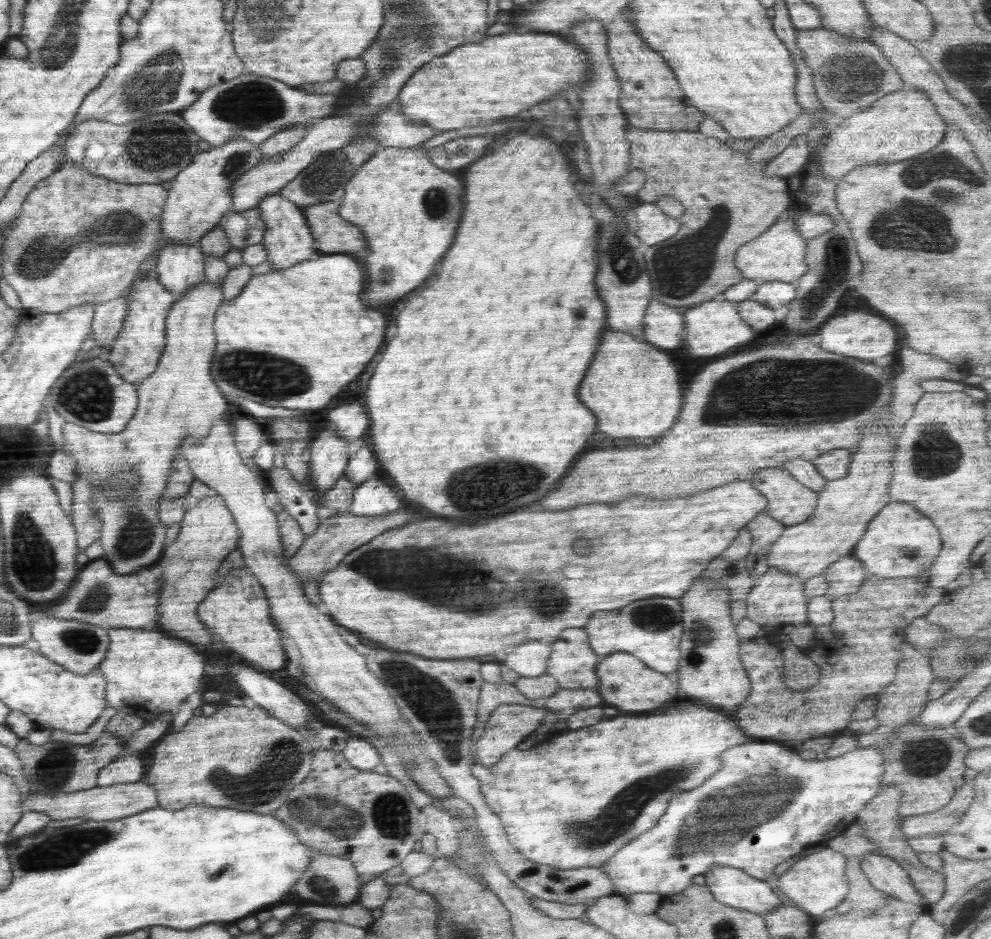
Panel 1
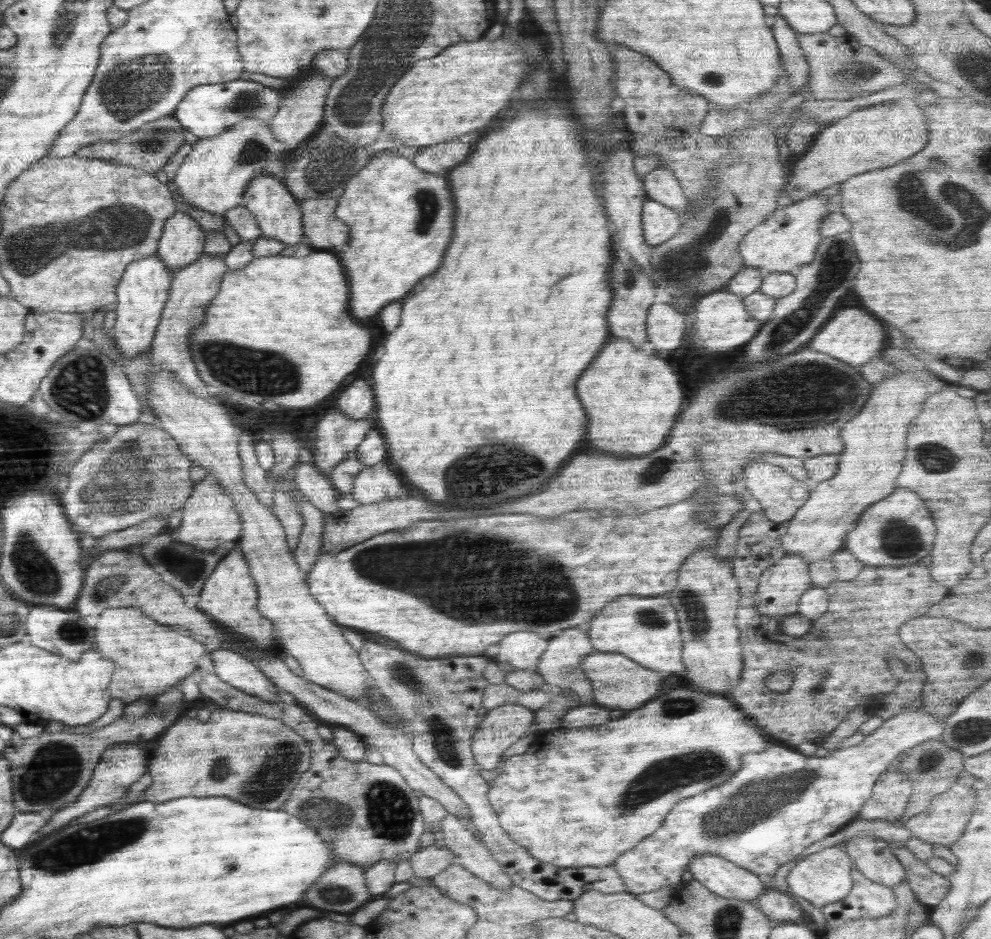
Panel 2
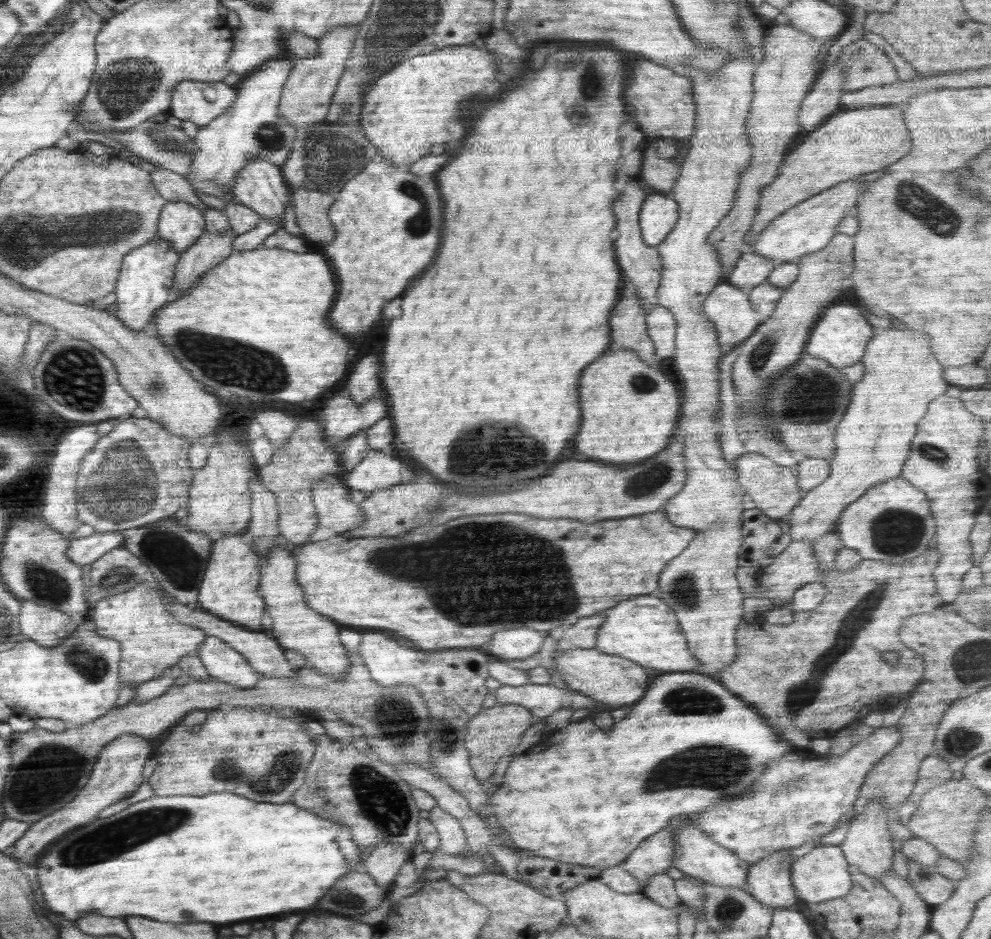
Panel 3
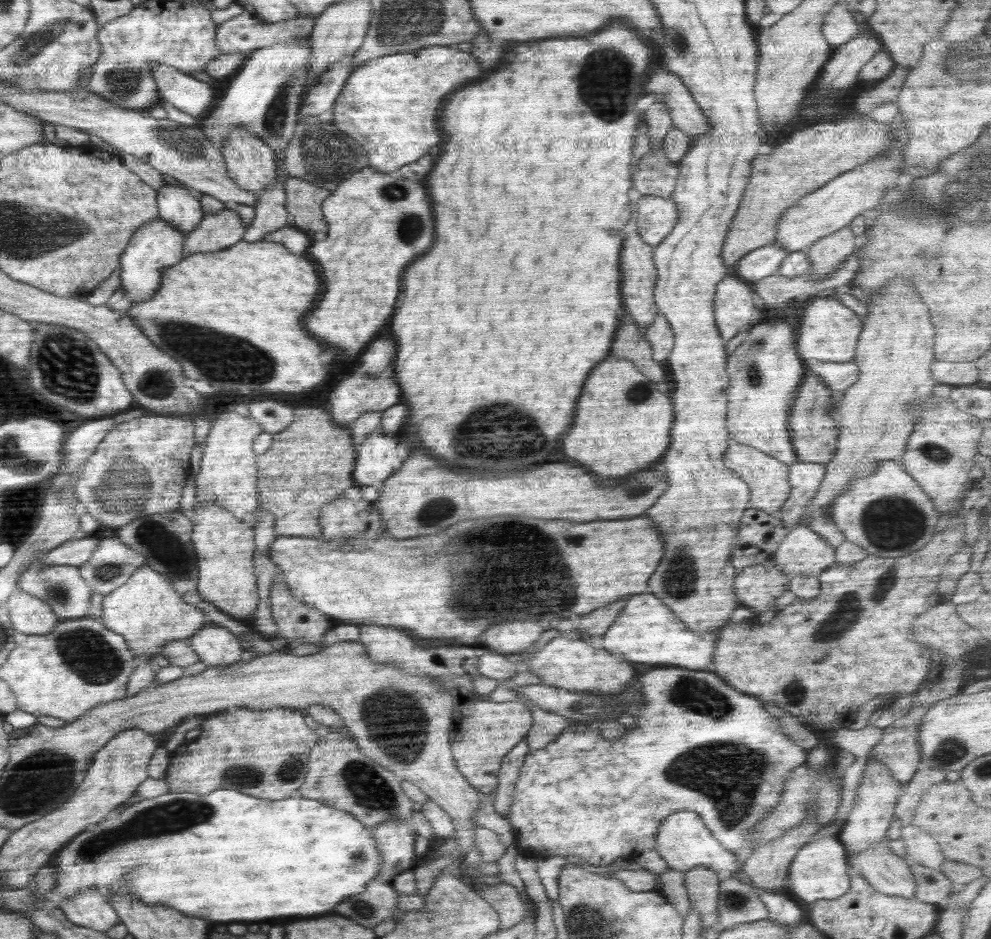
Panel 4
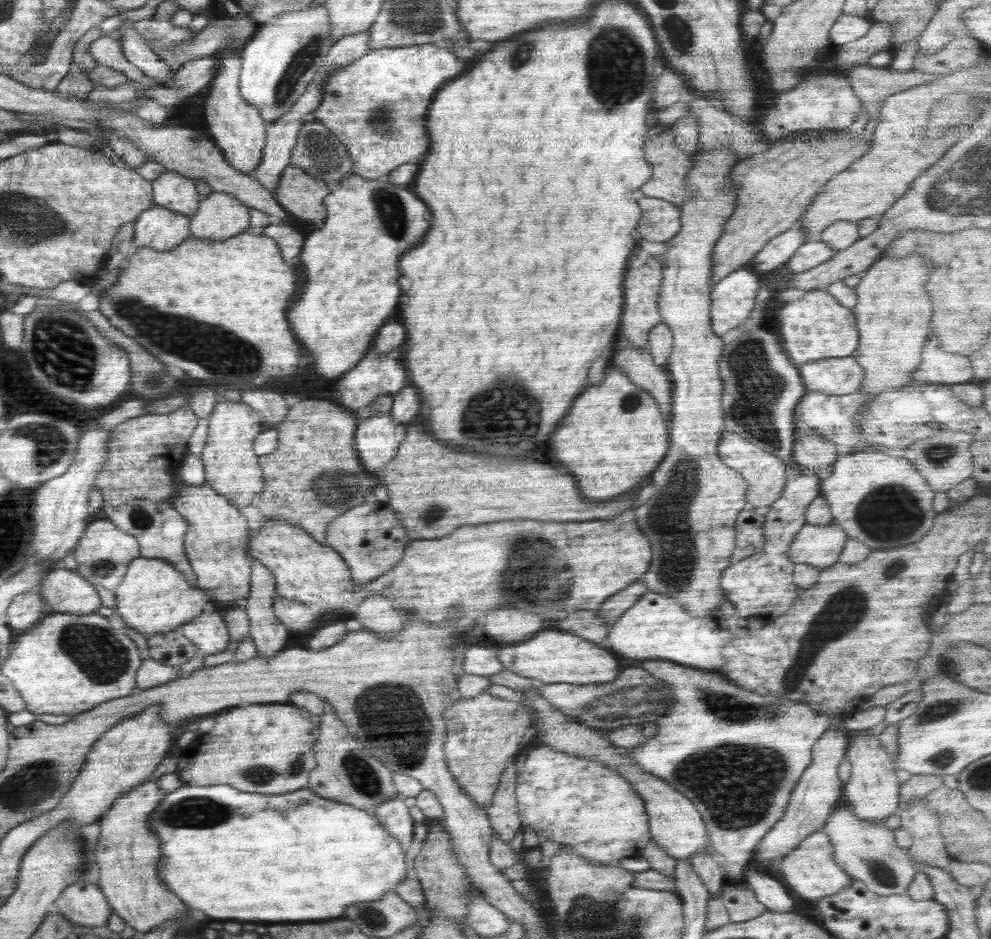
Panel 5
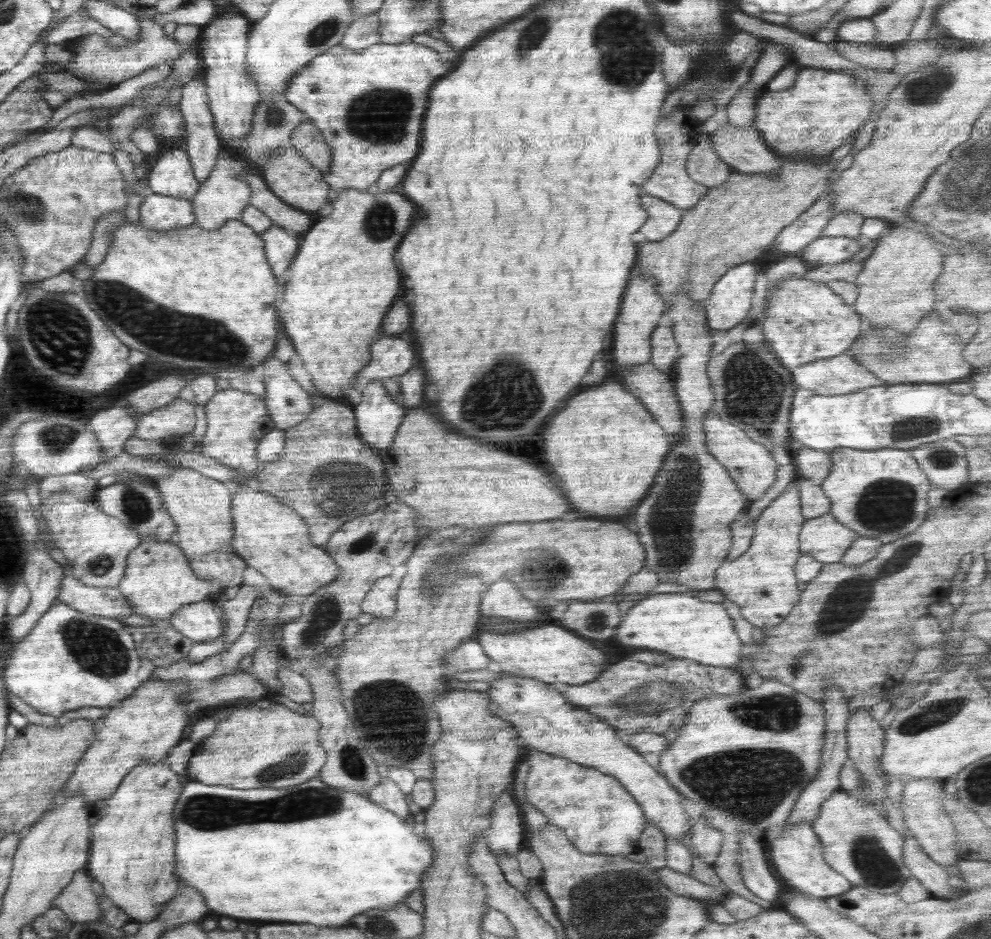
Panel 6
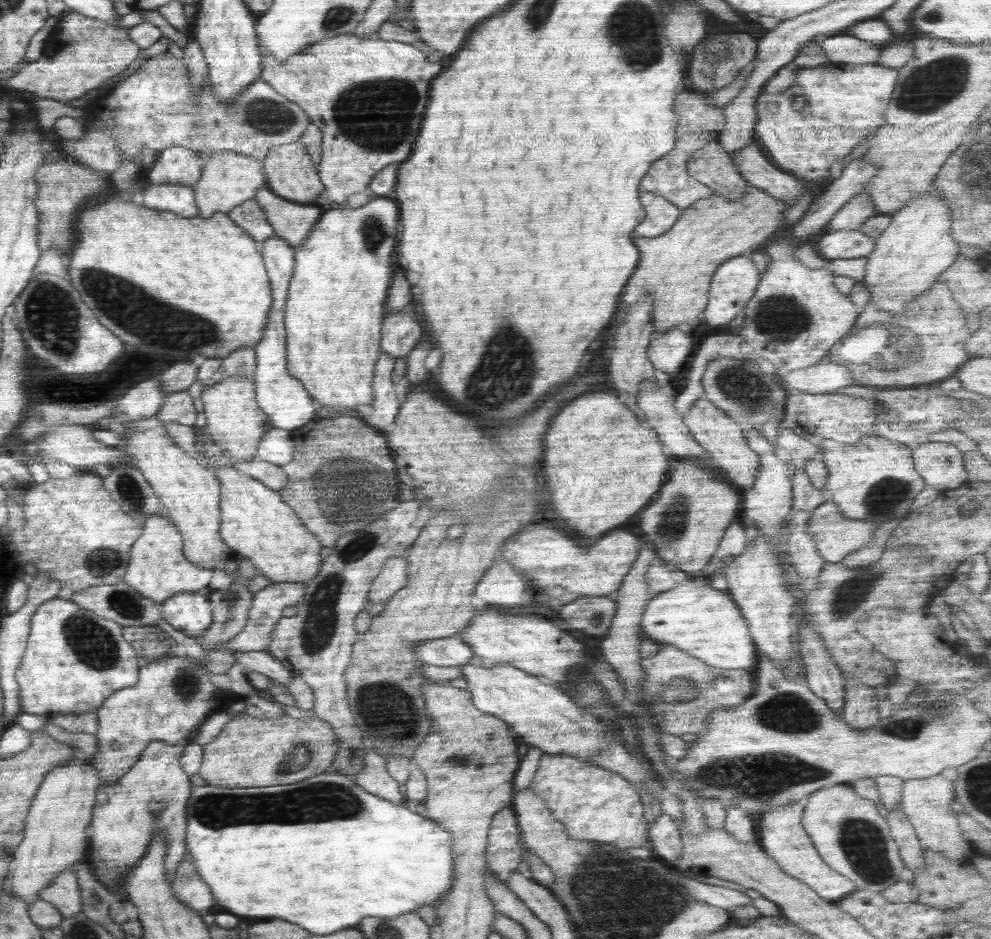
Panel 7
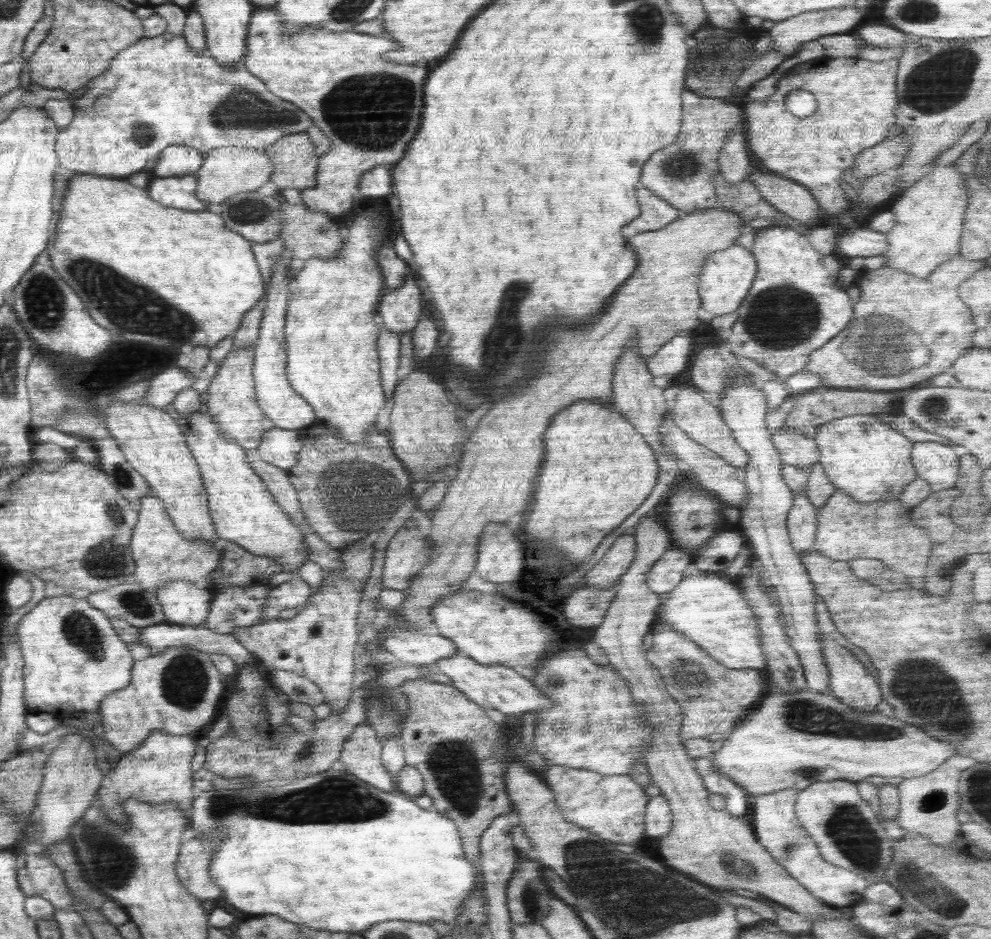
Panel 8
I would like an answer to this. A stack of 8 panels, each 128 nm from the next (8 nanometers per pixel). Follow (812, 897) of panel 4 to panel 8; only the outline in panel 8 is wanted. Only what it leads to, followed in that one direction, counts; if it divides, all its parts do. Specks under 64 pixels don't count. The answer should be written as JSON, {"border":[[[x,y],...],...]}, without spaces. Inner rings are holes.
{"border":[[[790,788],[790,790],[780,790],[774,794],[760,796],[760,798],[752,798],[750,803],[754,817],[752,828],[757,841],[812,895],[822,899],[824,903],[847,910],[863,898],[868,882],[856,876],[854,872],[830,864],[822,858],[814,839],[799,824],[795,812],[796,796],[798,796],[798,790]]]}

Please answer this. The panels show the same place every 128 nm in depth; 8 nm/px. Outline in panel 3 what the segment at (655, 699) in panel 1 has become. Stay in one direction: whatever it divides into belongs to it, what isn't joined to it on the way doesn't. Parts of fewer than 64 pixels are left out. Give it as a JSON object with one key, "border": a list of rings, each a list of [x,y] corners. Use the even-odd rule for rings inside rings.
{"border":[[[570,648],[558,654],[558,658],[553,658],[553,662],[561,678],[568,683],[571,690],[612,708],[618,708],[624,704],[635,704],[641,700],[649,688],[650,674],[652,674],[648,667],[630,662],[622,656],[600,652],[596,648]]]}

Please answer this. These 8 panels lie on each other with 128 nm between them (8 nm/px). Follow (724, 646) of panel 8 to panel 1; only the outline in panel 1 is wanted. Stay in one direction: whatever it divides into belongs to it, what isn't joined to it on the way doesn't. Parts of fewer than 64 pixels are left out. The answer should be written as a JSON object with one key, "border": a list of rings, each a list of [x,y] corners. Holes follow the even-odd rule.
{"border":[[[654,596],[636,600],[614,612],[596,612],[584,626],[588,642],[597,655],[610,656],[616,652],[634,654],[638,660],[667,675],[678,669],[680,638],[682,636],[682,604],[678,598]]]}

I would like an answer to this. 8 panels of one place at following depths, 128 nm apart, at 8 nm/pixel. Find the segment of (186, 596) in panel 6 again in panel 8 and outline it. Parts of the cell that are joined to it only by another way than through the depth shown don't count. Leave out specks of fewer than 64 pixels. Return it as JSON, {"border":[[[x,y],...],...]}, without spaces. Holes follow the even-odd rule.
{"border":[[[154,493],[138,501],[136,506],[140,512],[140,520],[132,538],[133,559],[136,565],[133,575],[142,587],[155,590],[172,580],[188,580],[195,583],[204,576],[208,577],[208,574],[218,567],[221,555],[218,550],[214,550],[204,540],[182,536],[168,516],[164,503]]]}

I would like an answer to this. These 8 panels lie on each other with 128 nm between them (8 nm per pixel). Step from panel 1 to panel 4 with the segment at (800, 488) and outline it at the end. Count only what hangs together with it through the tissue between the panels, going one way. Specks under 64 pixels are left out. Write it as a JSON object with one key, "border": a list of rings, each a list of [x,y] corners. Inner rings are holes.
{"border":[[[731,442],[726,452],[724,452],[723,463],[726,468],[734,471],[750,489],[750,500],[748,508],[757,508],[767,513],[773,513],[782,508],[786,498],[790,496],[791,485],[788,474],[789,465],[773,456],[760,452],[757,448],[752,448],[746,444]]]}

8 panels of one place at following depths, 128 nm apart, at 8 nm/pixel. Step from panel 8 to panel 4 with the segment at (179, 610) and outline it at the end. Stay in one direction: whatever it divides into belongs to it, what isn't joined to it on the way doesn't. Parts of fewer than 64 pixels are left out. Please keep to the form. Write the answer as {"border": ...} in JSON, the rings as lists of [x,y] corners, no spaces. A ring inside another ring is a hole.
{"border":[[[205,624],[188,640],[199,659],[208,667],[232,666],[246,659],[239,639],[222,626]]]}

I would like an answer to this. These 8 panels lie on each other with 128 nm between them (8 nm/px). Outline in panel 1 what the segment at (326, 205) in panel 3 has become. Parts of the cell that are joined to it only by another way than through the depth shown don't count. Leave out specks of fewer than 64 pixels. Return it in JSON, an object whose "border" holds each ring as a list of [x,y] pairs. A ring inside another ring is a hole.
{"border":[[[328,201],[302,209],[307,226],[320,254],[350,252],[360,255],[368,250],[362,228],[339,216],[340,201]]]}

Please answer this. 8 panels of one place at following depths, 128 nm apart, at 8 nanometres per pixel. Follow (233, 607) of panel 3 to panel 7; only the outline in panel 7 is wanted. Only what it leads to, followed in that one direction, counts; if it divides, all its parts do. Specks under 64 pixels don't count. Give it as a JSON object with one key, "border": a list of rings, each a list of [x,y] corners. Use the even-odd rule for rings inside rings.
{"border":[[[158,416],[126,424],[126,428],[120,430],[127,443],[124,451],[130,453],[131,463],[145,476],[166,507],[171,522],[181,534],[186,560],[200,568],[224,570],[226,574],[235,575],[238,560],[242,560],[242,556],[231,549],[220,536],[221,489],[218,477],[198,464],[198,460],[190,452],[174,444],[164,424],[158,420]]]}

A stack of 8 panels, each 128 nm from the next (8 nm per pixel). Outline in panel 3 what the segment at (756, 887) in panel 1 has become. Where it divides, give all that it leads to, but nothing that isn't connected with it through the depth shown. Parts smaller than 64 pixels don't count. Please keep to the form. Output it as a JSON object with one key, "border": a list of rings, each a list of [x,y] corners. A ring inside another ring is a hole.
{"border":[[[681,821],[677,824],[676,846],[674,846],[674,860],[672,866],[681,870],[687,876],[702,880],[708,884],[724,886],[724,888],[740,888],[747,890],[746,878],[750,865],[736,856],[734,852],[718,846],[714,840],[706,837],[697,827],[686,825]]]}

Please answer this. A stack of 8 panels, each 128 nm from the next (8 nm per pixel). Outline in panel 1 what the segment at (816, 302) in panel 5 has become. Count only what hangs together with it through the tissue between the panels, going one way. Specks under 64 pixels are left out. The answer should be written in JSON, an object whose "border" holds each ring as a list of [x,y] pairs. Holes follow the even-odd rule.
{"border":[[[860,310],[846,312],[844,316],[836,316],[836,318],[826,321],[826,324],[819,330],[820,332],[816,334],[815,338],[822,348],[835,354],[846,354],[846,356],[854,356],[854,358],[862,358],[866,361],[887,361],[894,350],[900,348],[900,344],[898,344],[900,334],[898,334],[896,326],[892,326],[892,322],[888,322],[880,316],[860,312]]]}

